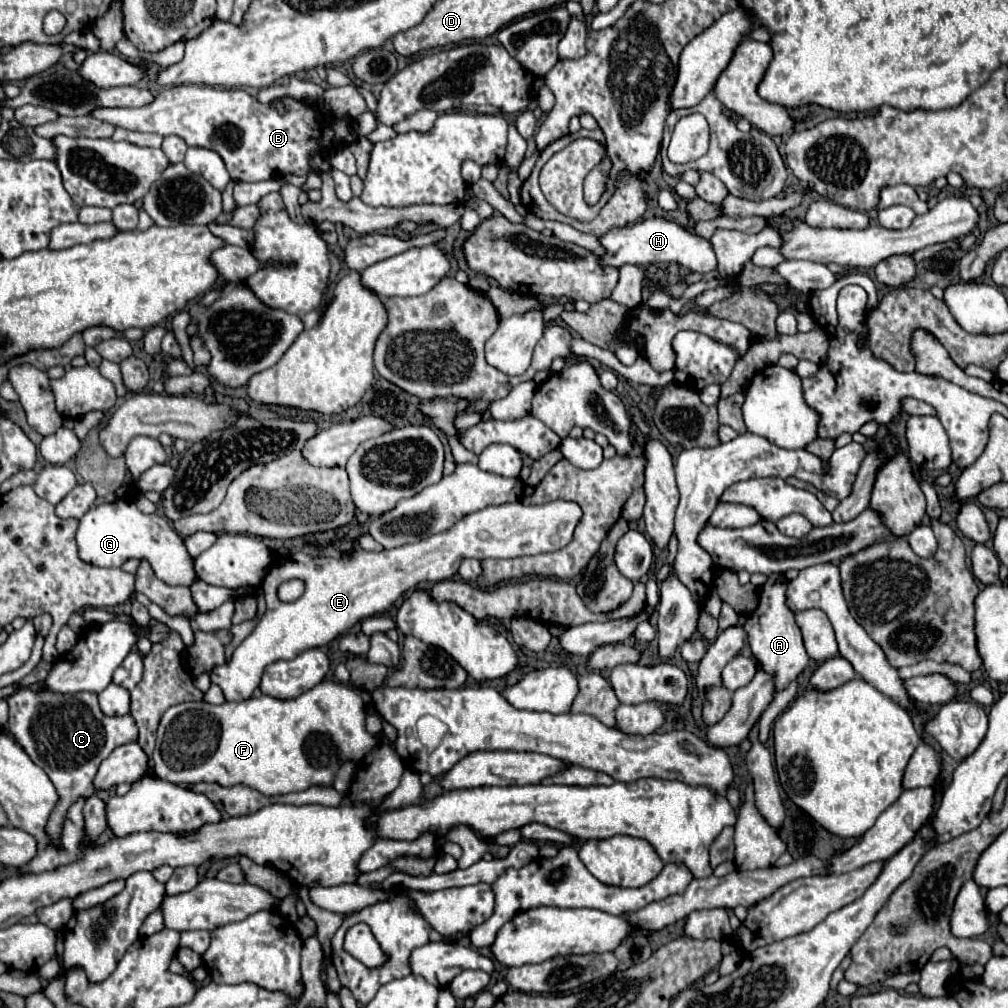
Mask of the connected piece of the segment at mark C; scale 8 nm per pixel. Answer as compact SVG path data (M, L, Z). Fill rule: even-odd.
M17 688L9 698L9 722L7 728L17 740L17 744L29 754L29 758L45 770L49 780L53 782L59 802L53 808L47 832L53 842L59 840L61 824L67 808L77 798L89 798L95 794L93 776L99 764L117 748L129 742L137 742L137 724L127 714L123 718L105 716L99 710L95 692L75 692L75 694L59 694L51 690L31 690Z

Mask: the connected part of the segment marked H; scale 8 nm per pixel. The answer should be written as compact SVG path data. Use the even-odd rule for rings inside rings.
M647 218L641 222L635 222L631 226L623 226L623 228L611 228L607 234L599 236L599 244L605 250L603 256L599 256L599 266L601 268L621 268L625 264L633 264L633 266L647 266L647 264L659 264L659 262L679 262L681 266L699 272L699 274L707 274L711 270L717 268L717 258L713 252L711 242L699 238L697 234L693 234L691 230L663 220L663 218Z

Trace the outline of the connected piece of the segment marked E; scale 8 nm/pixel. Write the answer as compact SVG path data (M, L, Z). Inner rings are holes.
M555 500L539 506L507 502L467 514L453 528L441 534L393 550L365 552L355 548L349 556L341 558L321 558L305 552L287 554L275 562L267 572L267 580L261 584L267 604L265 614L257 622L255 630L235 648L231 660L209 672L211 682L221 686L227 700L247 700L259 686L265 666L277 660L297 658L309 648L329 644L363 618L391 608L399 596L415 588L419 582L441 582L453 578L465 558L517 558L561 550L573 540L573 532L581 522L581 516L581 506L571 500ZM291 578L301 578L305 582L305 592L295 602L281 602L277 598L277 588L281 582Z

